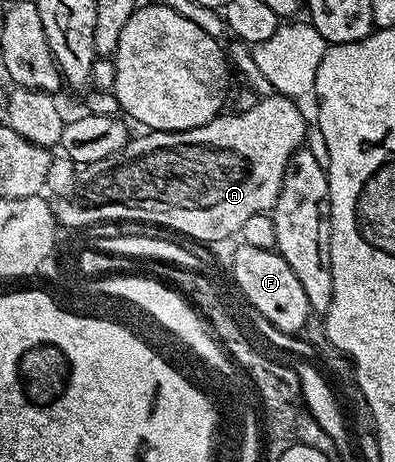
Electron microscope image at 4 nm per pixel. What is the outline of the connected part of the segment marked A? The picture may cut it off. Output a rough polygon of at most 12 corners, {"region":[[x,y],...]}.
{"region":[[263,96],[85,166],[59,226],[204,243],[273,210],[308,137]]}

